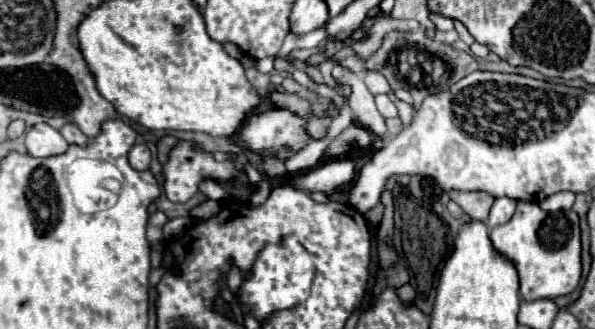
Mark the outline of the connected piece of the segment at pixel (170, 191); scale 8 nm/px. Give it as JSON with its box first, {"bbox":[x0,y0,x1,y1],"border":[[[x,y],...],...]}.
{"bbox":[162,140,240,202],"border":[[[178,140],[174,148],[168,154],[168,162],[162,166],[164,174],[164,192],[170,202],[188,202],[196,192],[202,180],[214,180],[214,182],[232,182],[240,176],[240,170],[234,162],[218,162],[214,160],[212,152],[206,152],[198,142]]]}

